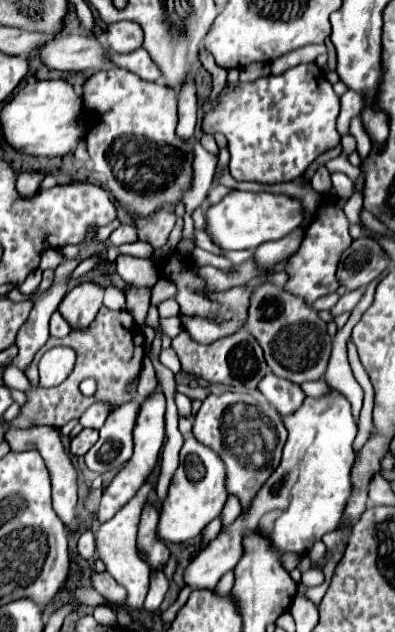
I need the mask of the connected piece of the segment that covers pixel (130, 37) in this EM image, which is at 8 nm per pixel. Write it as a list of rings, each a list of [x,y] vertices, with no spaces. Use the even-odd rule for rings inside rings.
[[[117,21],[107,25],[107,45],[115,53],[131,53],[143,45],[143,29],[133,21]]]

